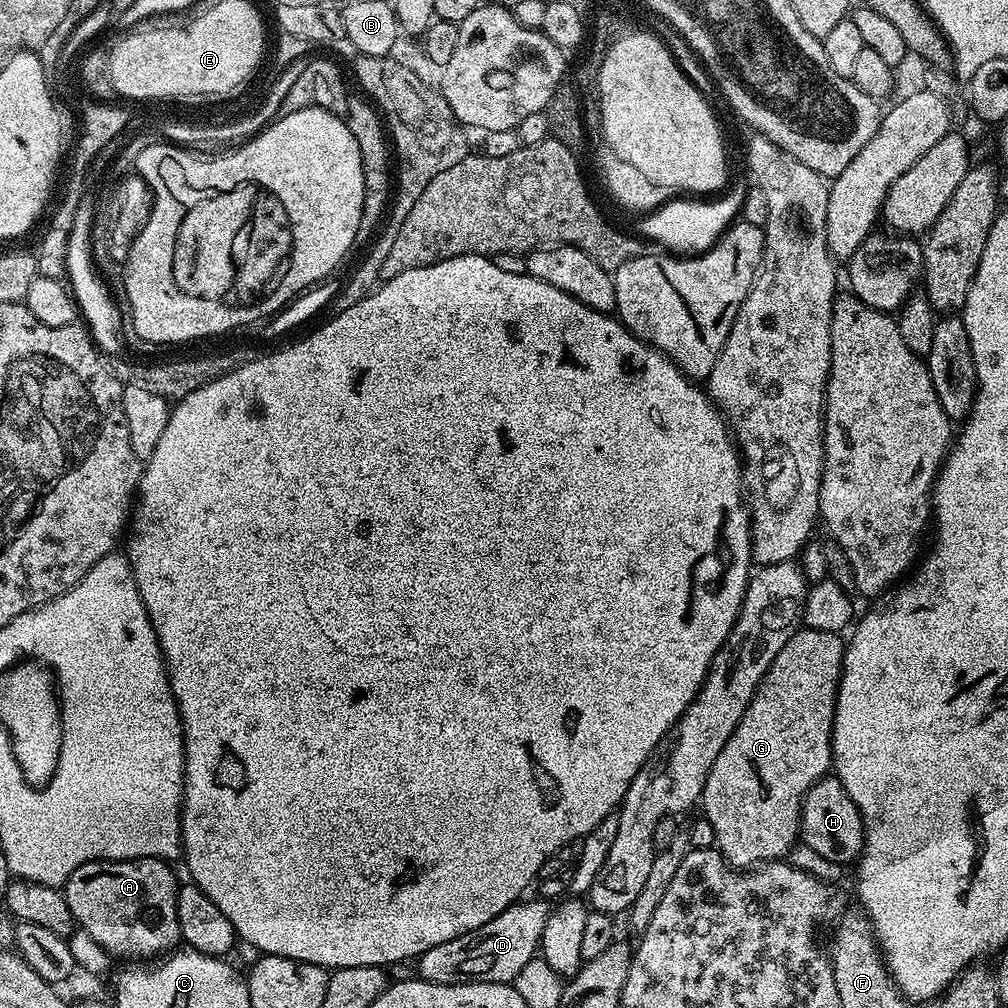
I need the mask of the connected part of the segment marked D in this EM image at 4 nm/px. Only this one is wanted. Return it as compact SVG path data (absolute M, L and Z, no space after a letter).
M528 899L516 901L470 934L460 935L424 952L416 962L419 977L435 984L463 984L470 981L494 981L495 984L501 984L515 981L522 967L535 959L543 927L552 909L547 899Z

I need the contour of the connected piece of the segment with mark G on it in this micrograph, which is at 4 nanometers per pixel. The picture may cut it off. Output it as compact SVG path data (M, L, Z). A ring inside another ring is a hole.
M801 627L799 632L793 634L790 642L786 642L786 646L782 646L782 650L778 650L778 658L774 658L774 662L770 662L770 670L766 670L762 682L756 687L754 698L746 706L746 714L742 714L734 734L730 734L726 746L722 746L722 754L718 754L718 758L714 758L714 766L710 766L710 774L706 774L706 786L702 790L698 804L699 807L704 807L703 819L708 820L710 826L714 826L715 847L720 855L738 870L746 870L751 866L763 865L769 860L787 857L797 843L800 830L800 807L806 790L810 790L810 786L814 786L814 782L818 782L823 776L829 775L832 768L832 723L836 709L836 691L840 685L840 671L844 665L845 647L845 637L839 632Z

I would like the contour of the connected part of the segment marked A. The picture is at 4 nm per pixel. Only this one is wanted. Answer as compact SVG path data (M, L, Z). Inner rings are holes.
M143 856L141 860L88 860L70 874L63 886L66 906L70 906L70 914L78 927L86 930L86 934L107 950L109 956L121 956L124 962L148 962L163 957L181 943L176 905L178 879L172 868L169 861L160 860L157 856Z

